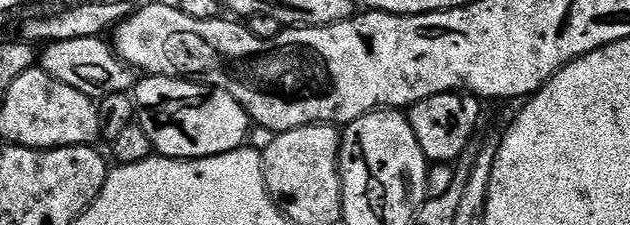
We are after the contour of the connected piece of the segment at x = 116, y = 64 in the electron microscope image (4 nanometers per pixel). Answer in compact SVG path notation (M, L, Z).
M105 37L50 41L40 50L39 67L51 79L59 79L59 83L67 83L67 87L75 87L75 91L94 99L112 93L129 93L135 85L135 71L117 56Z

